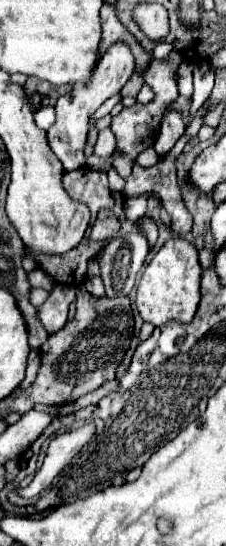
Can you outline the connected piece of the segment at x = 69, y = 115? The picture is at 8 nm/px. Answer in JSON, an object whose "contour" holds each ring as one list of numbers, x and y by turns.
{"contour":[[116,41,108,47,108,51,102,55,98,67,96,67,96,75,92,77,90,87,74,87,70,93,62,95,56,101,56,123,48,129,48,143,52,147,52,151,56,153,56,157,62,161,66,171,74,171,78,167,84,165,86,157,84,157,84,143,86,143,86,133,88,133,88,121,94,115,94,111,112,95,120,93,120,89,126,85,126,81,132,77,136,69,136,59,128,47,128,43,124,41]]}

